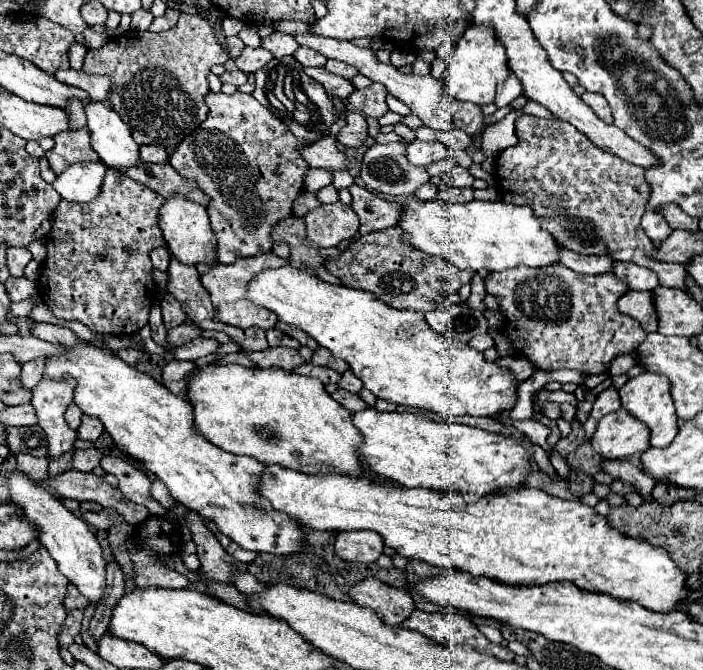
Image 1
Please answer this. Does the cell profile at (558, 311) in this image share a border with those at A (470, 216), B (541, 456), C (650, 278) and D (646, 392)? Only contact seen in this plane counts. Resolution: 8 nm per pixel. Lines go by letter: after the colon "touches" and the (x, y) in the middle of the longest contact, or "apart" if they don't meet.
A: touches (525, 266)
B: apart
C: touches (620, 279)
D: apart

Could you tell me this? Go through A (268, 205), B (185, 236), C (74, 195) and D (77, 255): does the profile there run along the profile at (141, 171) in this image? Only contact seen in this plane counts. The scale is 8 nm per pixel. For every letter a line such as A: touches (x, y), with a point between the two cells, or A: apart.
A: touches (192, 181)
B: touches (189, 198)
C: apart
D: touches (144, 184)

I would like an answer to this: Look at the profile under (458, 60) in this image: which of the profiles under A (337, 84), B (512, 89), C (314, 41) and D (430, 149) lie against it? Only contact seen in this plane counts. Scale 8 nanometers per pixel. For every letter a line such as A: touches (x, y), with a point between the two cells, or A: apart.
A: apart
B: touches (497, 85)
C: touches (456, 98)
D: apart

